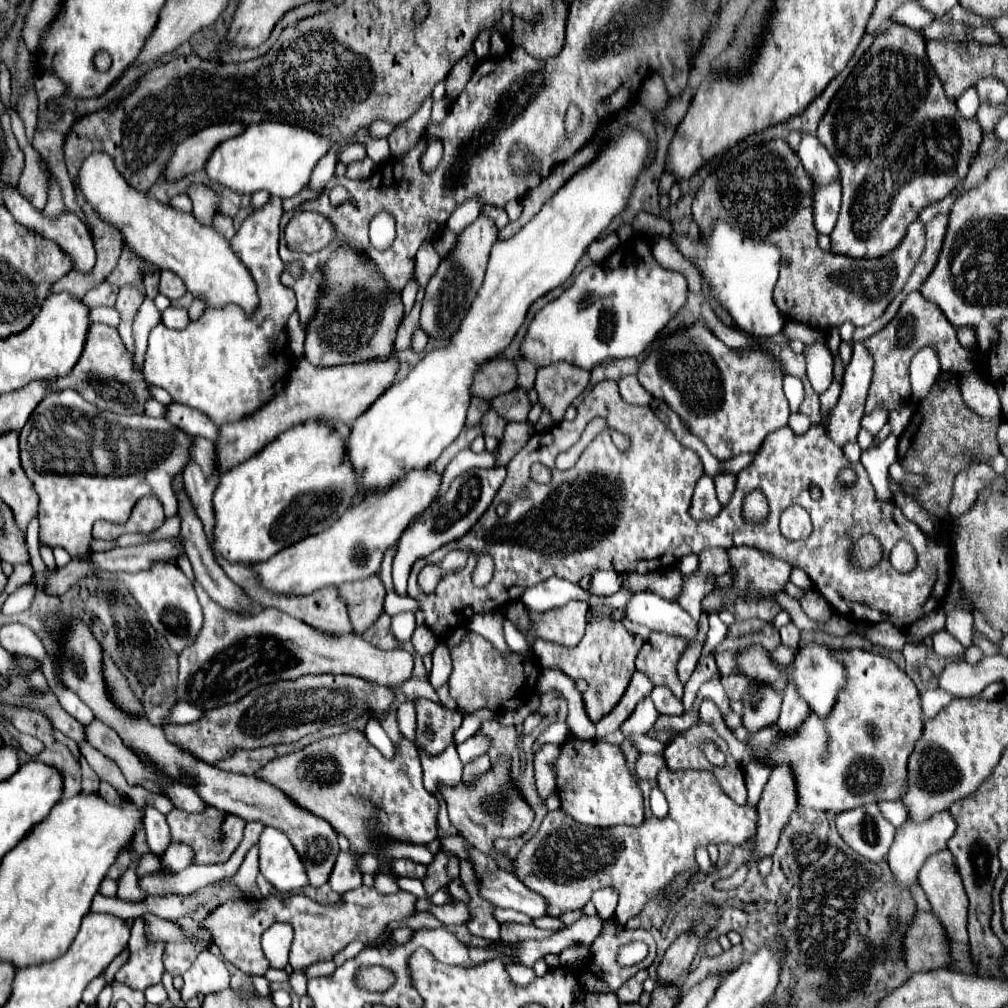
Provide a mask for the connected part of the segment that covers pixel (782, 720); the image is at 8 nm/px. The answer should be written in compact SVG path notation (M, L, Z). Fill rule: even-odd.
M789 686L789 690L785 690L781 716L777 720L779 732L785 736L797 732L797 728L805 722L807 716L809 716L809 708L805 706L805 702L801 702L801 698L797 698L797 692L793 690L793 686Z

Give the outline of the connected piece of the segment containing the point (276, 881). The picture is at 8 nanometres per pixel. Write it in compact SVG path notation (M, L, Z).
M267 828L259 838L259 868L267 882L279 892L307 886L303 862L297 858L289 838L275 828Z

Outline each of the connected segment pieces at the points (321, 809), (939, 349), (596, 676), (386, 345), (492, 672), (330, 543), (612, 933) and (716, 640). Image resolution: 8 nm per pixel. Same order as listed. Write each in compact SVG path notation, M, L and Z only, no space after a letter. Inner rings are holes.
M349 728L343 734L315 740L293 754L273 758L261 770L257 770L257 778L285 792L289 800L301 806L303 810L327 820L337 834L347 836L347 840L351 842L351 850L355 854L373 854L379 860L379 854L383 852L377 850L383 850L383 844L377 844L377 836L385 836L385 840L389 842L409 844L429 844L437 840L439 800L423 788L419 752L413 746L413 742L409 742L409 738L405 736L401 738L399 746L395 746L395 754L389 760L365 738L363 732Z
M911 292L905 298L905 302L901 304L895 318L881 332L867 338L863 342L863 346L869 350L869 354L873 356L873 362L875 362L873 380L871 380L871 388L869 388L869 396L867 396L867 404L865 404L865 414L873 412L873 408L877 408L879 404L883 404L889 410L899 408L901 404L905 404L911 398L909 362L915 356L915 352L925 346L931 346L937 352L937 358L939 358L943 370L953 370L957 374L963 374L963 372L973 370L975 362L977 362L977 354L959 344L955 326L945 318L945 314L939 310L939 306L929 302L927 298L923 298L921 292Z
M597 606L593 610L593 620L587 624L583 640L569 648L555 642L547 642L545 638L535 638L533 650L539 658L541 666L557 666L571 678L587 680L589 688L583 692L585 710L593 722L601 720L605 714L613 710L613 706L621 700L623 692L627 690L631 676L635 672L635 658L643 646L643 638L639 634L631 634L623 622L611 620L611 608Z
M351 250L335 252L325 266L321 310L307 330L305 358L319 366L339 366L379 360L391 354L395 330L403 316L401 296L391 296L377 270Z
M467 634L459 646L451 650L453 672L449 676L451 698L465 714L473 714L479 708L505 710L521 706L535 690L539 668L531 664L529 656L513 654L513 658L501 658L493 646L479 634Z
M425 468L407 474L405 480L381 494L369 494L369 498L351 506L321 534L307 536L277 552L267 562L253 564L251 570L255 572L259 586L275 596L307 596L325 586L339 586L377 574L385 550L401 536L411 518L433 502L439 482L441 476Z
M611 922L609 928L605 930L605 934L601 938L597 938L597 942L591 946L587 970L593 972L595 976L599 976L601 980L605 980L613 992L625 980L629 980L639 968L649 966L653 960L655 960L655 940L649 932L645 932L645 930L621 930L621 932L617 932L613 928L613 922ZM635 940L641 940L649 946L645 960L635 964L635 966L621 966L617 962L619 946L625 946L625 944L635 942Z
M717 613L708 615L709 630L707 633L707 641L702 648L701 658L711 654L719 643L721 643L728 632L728 626L724 624Z

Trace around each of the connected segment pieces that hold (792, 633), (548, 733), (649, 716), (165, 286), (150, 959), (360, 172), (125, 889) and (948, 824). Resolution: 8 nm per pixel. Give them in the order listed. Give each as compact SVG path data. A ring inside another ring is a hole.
M789 622L787 626L783 626L781 630L781 642L787 646L799 646L799 630L793 622Z
M555 722L555 724L551 724L551 726L535 740L535 744L533 744L533 754L535 754L543 744L547 744L547 742L565 742L567 734L569 734L569 726L567 726L565 722Z
M649 698L641 700L637 704L637 708L633 710L633 714L627 718L627 722L621 726L623 736L627 738L627 736L633 736L633 734L645 734L655 724L657 716L659 716L659 712L655 710L653 702Z
M161 272L161 284L159 284L159 292L165 294L169 300L177 300L185 294L185 284L181 282L181 278L173 272Z
M139 916L135 918L135 924L131 928L131 938L129 938L129 962L121 966L121 970L115 974L115 980L121 984L127 984L135 990L147 990L153 984L161 982L163 974L163 954L165 942L153 942L147 938L147 928L145 928L145 918Z
M365 156L363 160L355 160L355 162L347 164L345 176L361 180L361 178L369 178L373 174L373 170L375 170L375 162L369 156Z
M133 860L127 874L123 874L123 878L119 882L119 898L125 898L125 900L145 898L145 894L141 894L141 890L137 890L137 866L139 866L139 860Z
M937 812L921 824L915 824L915 822L907 820L903 826L897 828L893 846L889 848L889 854L887 854L887 862L889 862L889 870L891 870L899 888L911 888L917 882L919 870L925 864L925 860L931 854L947 848L947 840L953 836L953 830L955 830L955 822L953 822L949 812Z

